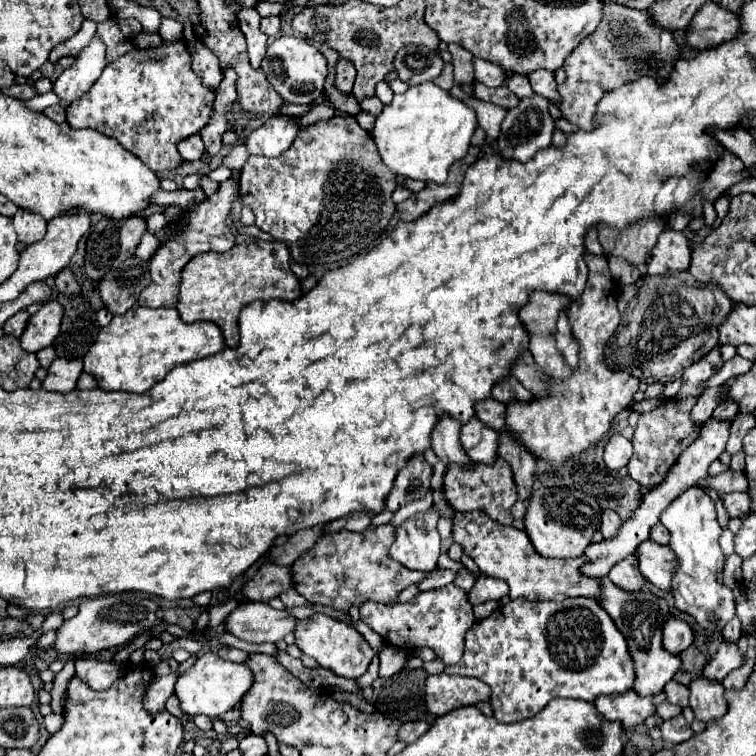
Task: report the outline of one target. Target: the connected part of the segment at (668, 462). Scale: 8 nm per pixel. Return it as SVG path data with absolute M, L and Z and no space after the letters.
M716 346L712 352L706 354L706 358L702 358L696 364L692 364L690 368L686 368L686 372L682 376L684 378L682 388L668 404L662 404L652 412L640 414L634 436L632 436L634 454L626 466L630 478L636 480L640 486L644 486L644 488L658 486L664 480L670 466L678 460L678 454L698 438L702 426L692 420L692 408L698 402L698 396L702 394L706 380L710 376L714 376L722 368L722 364L724 364L724 360L720 356L720 348Z

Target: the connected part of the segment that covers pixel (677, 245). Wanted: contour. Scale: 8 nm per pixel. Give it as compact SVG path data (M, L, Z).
M664 230L646 260L648 274L668 274L690 266L690 242L684 232Z

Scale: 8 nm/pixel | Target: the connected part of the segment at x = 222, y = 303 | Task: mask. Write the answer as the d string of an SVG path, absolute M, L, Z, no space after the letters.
M256 240L236 244L232 250L224 254L202 252L194 256L182 270L180 300L176 304L176 310L180 312L184 322L208 320L218 324L226 338L226 346L236 348L240 342L238 314L246 304L268 298L294 300L300 296L300 280L290 270L290 252L286 244L276 240Z

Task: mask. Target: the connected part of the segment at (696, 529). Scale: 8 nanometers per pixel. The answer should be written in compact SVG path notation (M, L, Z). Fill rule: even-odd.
M692 486L682 492L672 504L662 512L660 522L670 532L670 548L676 554L676 570L672 572L672 596L674 608L690 614L706 632L722 632L726 622L734 618L734 598L732 590L722 584L724 554L718 546L720 524L716 520L714 500L702 490Z

